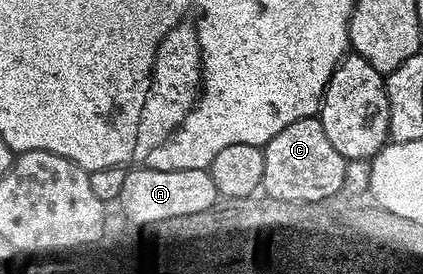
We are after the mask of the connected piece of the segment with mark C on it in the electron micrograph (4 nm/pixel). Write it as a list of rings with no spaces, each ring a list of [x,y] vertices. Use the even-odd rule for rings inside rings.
[[[319,117],[293,120],[273,140],[263,147],[265,172],[261,175],[261,190],[273,200],[326,203],[326,198],[344,189],[348,159],[333,148]]]

